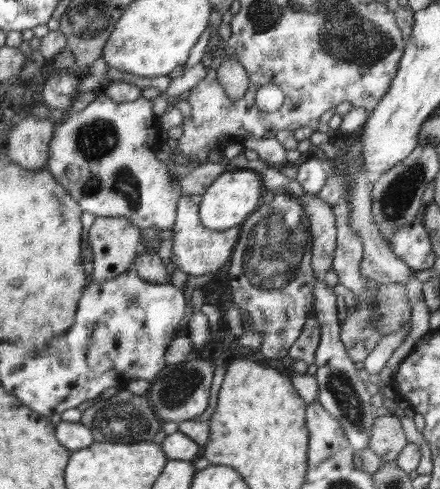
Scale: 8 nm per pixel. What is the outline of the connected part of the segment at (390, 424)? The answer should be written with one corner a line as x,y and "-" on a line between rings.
390,413
378,417
371,429
371,448
383,462
393,462
407,445
407,439
402,424
397,415

